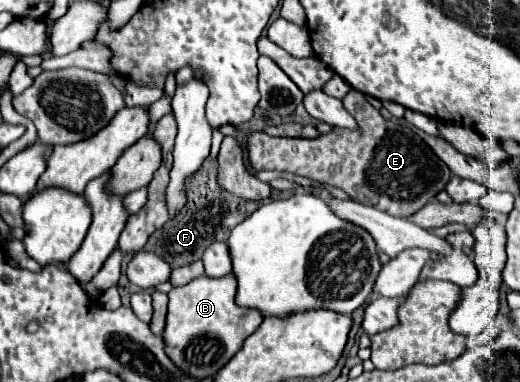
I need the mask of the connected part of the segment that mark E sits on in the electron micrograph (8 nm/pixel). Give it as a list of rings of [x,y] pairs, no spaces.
[[[351,89],[345,95],[343,105],[359,123],[359,131],[335,127],[331,133],[321,135],[317,139],[287,139],[287,137],[271,137],[267,133],[249,133],[247,149],[249,149],[251,167],[253,169],[261,167],[259,171],[263,171],[263,169],[291,171],[301,177],[309,177],[309,179],[339,187],[339,189],[347,191],[355,201],[371,203],[377,209],[381,209],[389,215],[395,215],[395,217],[411,217],[421,207],[425,207],[439,191],[445,189],[445,185],[451,179],[451,171],[441,159],[435,161],[435,153],[429,149],[429,145],[417,133],[413,133],[409,127],[401,127],[393,121],[383,119],[381,113],[365,101],[365,95],[355,89]]]

